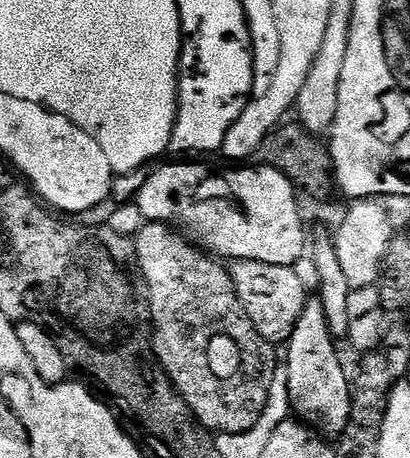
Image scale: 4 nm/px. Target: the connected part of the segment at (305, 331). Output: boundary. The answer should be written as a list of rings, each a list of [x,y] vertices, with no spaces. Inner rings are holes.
[[[306,300],[305,310],[299,315],[288,339],[289,354],[283,361],[283,368],[287,371],[290,410],[310,429],[326,439],[340,437],[351,415],[351,377],[348,372],[345,374],[345,369],[341,366],[341,357],[333,345],[336,345],[335,338],[329,334],[320,300]]]

